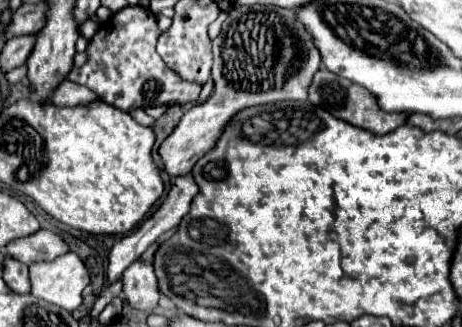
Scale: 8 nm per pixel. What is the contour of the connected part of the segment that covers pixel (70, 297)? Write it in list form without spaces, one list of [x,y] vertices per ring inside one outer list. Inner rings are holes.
[[[66,253],[54,261],[30,263],[32,295],[66,311],[82,305],[82,291],[88,283],[90,275],[76,253]]]

